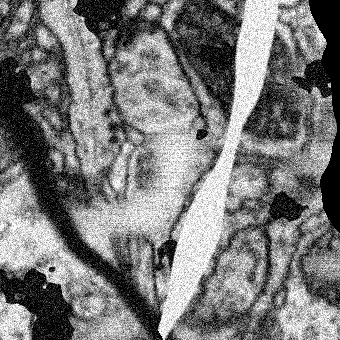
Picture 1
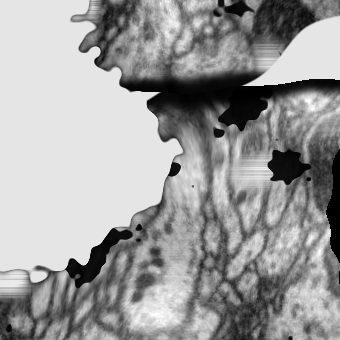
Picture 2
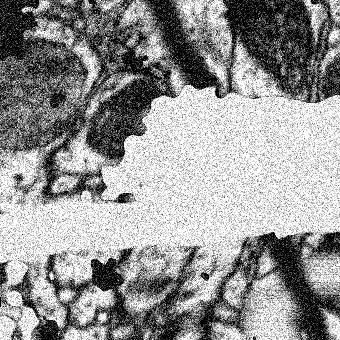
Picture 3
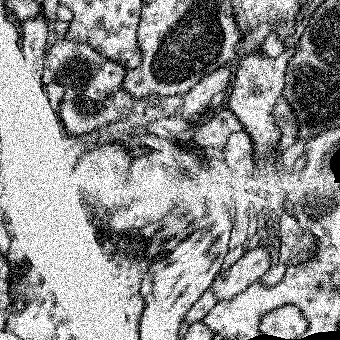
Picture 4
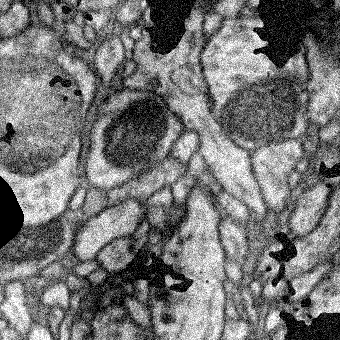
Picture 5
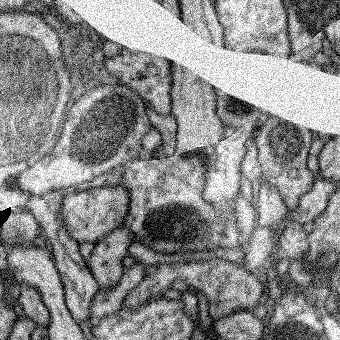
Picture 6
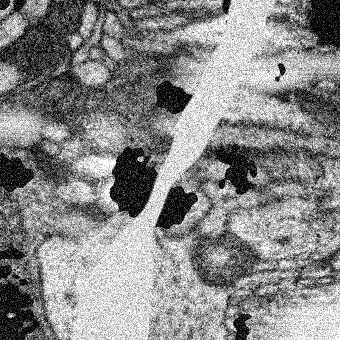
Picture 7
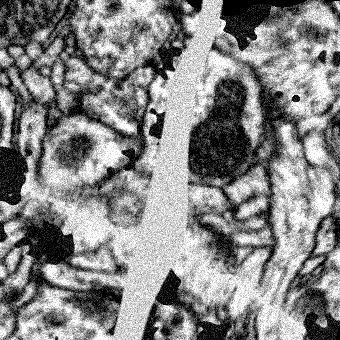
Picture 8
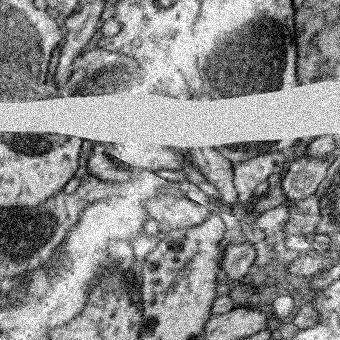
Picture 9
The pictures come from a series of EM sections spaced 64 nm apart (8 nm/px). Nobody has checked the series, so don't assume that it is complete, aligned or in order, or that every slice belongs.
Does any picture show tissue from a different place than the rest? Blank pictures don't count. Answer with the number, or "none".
7

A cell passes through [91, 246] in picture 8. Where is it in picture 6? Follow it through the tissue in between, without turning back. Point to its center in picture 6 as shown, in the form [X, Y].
[86, 216]

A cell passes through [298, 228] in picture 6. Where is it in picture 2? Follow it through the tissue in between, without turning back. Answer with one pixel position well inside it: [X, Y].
[249, 285]

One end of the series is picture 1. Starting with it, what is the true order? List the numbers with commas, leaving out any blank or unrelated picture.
1, 6, 3, 2, 5, 9, 4, 8

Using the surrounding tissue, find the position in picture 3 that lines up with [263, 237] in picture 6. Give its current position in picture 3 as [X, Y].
[248, 290]

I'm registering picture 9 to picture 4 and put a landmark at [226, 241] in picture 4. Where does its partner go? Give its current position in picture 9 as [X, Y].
[207, 298]

